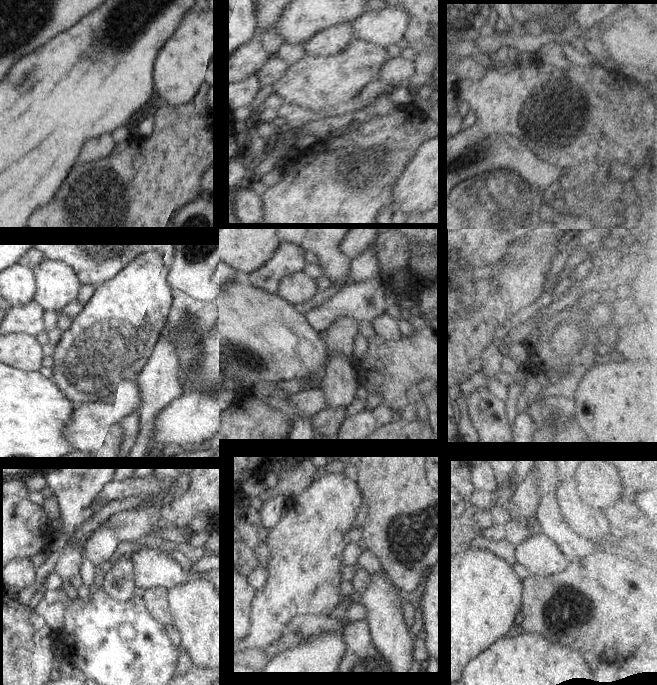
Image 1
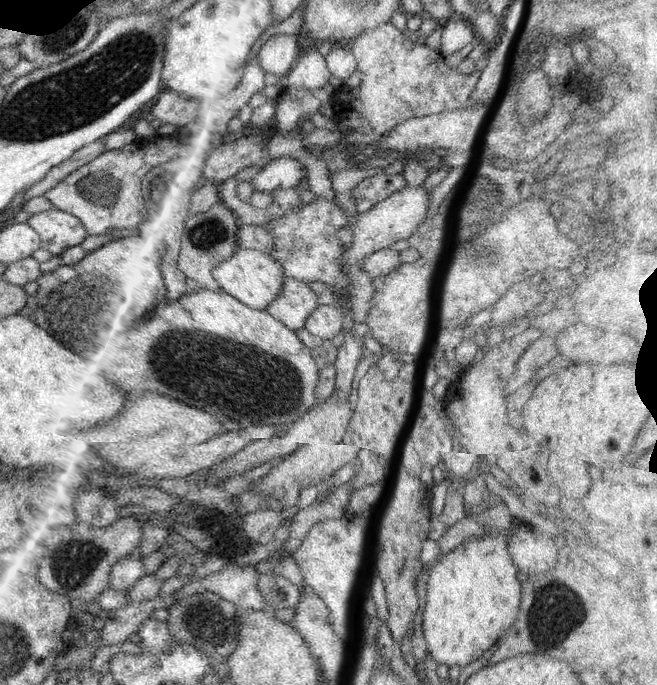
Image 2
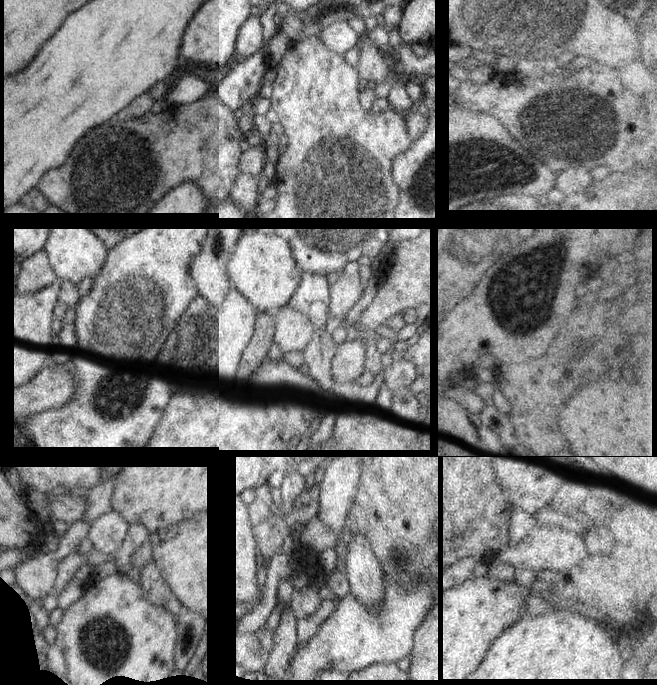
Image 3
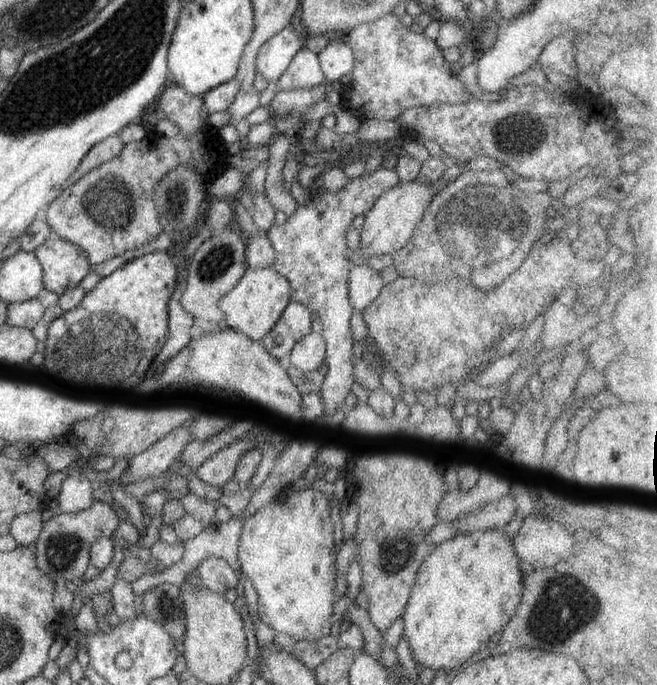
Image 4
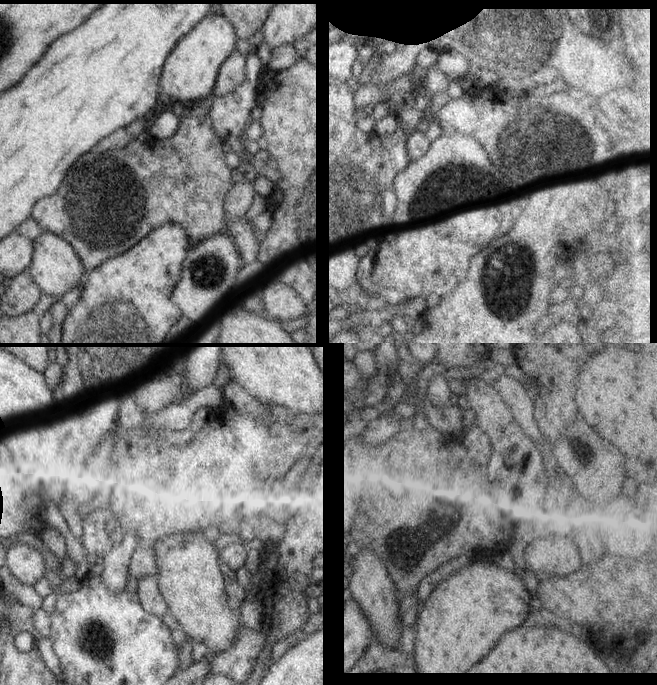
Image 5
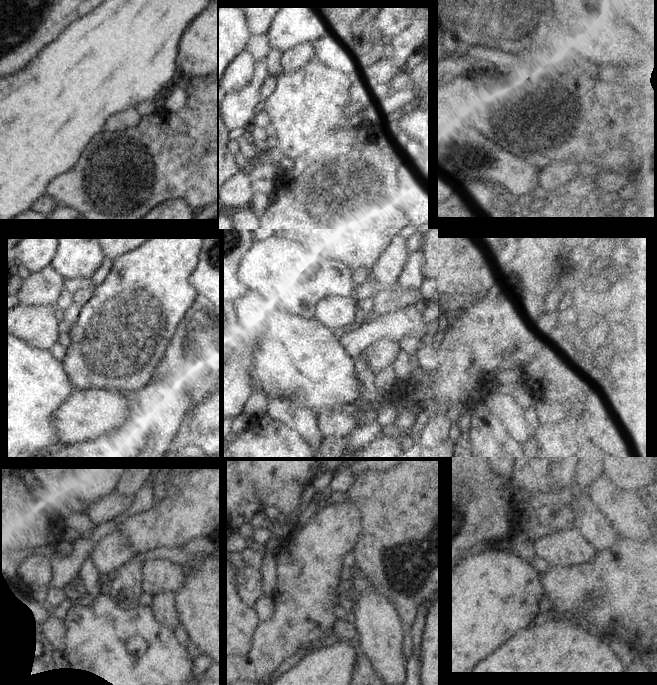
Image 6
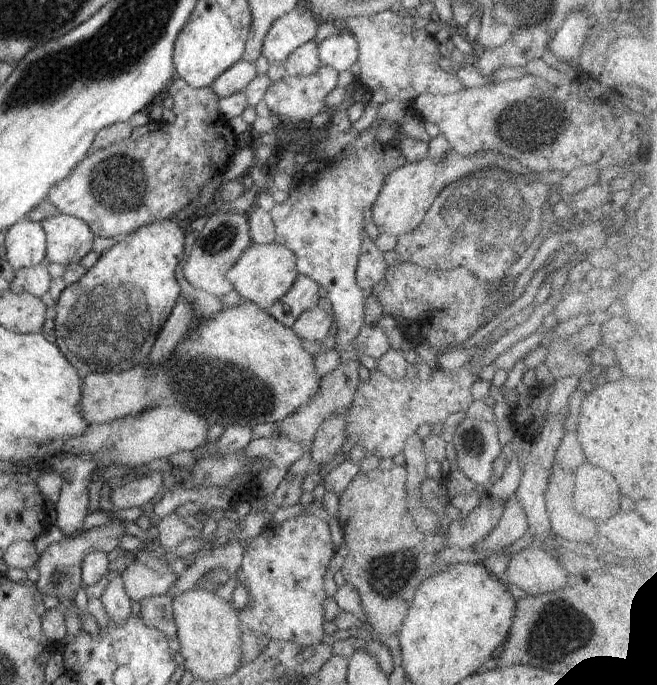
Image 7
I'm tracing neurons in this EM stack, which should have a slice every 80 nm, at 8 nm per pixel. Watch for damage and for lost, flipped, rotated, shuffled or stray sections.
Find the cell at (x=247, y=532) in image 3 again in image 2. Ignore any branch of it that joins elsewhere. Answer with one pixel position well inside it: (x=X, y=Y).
(x=274, y=669)

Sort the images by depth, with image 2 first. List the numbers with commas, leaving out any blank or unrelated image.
2, 4, 7, 1, 6, 5, 3

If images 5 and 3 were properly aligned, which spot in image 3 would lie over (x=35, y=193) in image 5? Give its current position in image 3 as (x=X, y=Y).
(x=46, y=167)

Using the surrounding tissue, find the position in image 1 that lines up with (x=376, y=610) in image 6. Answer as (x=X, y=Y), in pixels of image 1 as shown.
(x=379, y=579)

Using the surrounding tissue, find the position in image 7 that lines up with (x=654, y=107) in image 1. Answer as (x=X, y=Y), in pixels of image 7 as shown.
(x=648, y=116)

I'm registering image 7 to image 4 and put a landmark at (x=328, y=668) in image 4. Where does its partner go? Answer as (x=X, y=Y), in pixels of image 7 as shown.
(x=327, y=675)

